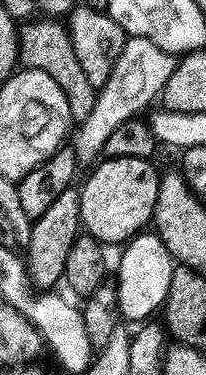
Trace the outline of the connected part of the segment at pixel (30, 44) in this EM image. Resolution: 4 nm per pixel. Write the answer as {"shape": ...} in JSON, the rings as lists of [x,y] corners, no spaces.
{"shape":[[[28,21],[19,32],[19,61],[26,69],[40,70],[57,80],[61,92],[65,92],[65,100],[69,100],[71,117],[76,123],[80,124],[92,115],[98,93],[93,84],[89,84],[89,76],[85,76],[85,68],[81,68],[81,60],[77,60],[68,29],[60,21]]]}

